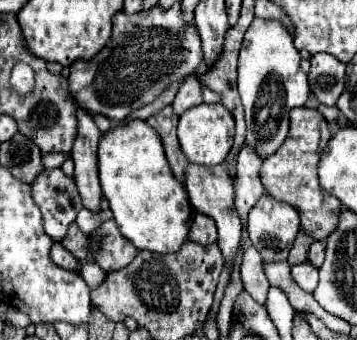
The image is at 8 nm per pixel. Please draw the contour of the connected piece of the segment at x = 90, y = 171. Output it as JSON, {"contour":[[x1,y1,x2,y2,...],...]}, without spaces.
{"contour":[[79,112,79,134,73,146,73,162,75,162,75,184,83,206,91,212,99,212,101,204,101,184,99,184,99,170,97,170,97,146,101,140,101,130,95,126,93,118,87,112]]}

